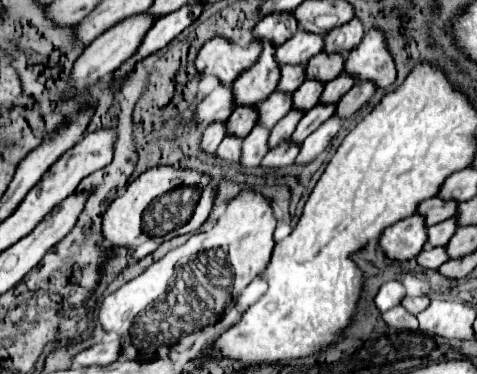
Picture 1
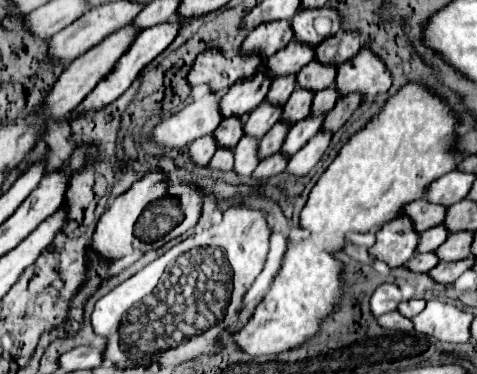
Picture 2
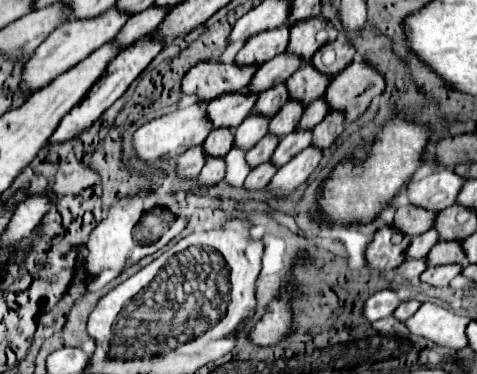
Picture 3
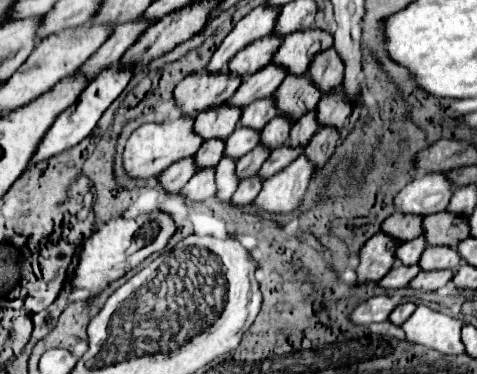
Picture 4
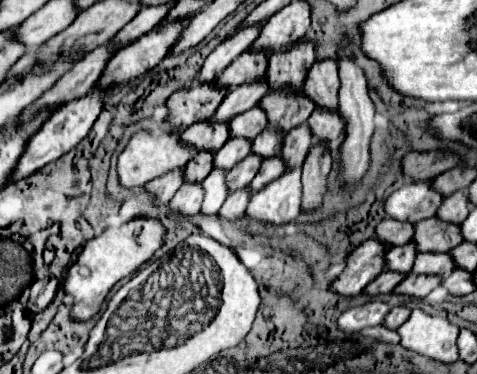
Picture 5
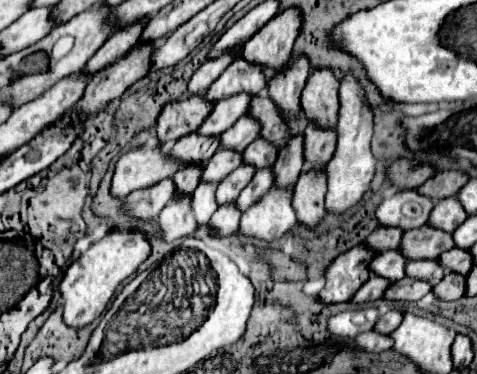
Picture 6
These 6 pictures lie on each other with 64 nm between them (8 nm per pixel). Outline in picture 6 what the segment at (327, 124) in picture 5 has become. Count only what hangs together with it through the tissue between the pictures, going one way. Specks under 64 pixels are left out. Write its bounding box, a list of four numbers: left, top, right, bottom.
[304,122,336,164]

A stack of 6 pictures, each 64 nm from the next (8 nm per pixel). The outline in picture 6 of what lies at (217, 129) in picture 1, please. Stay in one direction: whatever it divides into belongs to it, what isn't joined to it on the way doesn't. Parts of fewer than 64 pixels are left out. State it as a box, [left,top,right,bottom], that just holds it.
[124,178,176,220]

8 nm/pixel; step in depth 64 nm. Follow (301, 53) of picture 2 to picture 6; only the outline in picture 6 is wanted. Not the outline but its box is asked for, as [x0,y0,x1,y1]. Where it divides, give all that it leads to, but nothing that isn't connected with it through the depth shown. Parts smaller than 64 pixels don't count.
[198,92,254,136]

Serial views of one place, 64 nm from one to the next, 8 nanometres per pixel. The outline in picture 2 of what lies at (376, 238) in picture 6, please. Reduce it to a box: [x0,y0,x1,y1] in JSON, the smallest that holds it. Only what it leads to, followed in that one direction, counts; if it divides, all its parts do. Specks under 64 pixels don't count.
[404,200,446,232]

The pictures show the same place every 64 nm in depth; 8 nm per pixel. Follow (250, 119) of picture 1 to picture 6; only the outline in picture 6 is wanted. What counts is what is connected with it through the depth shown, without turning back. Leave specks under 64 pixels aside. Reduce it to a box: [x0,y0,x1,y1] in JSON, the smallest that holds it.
[176,164,204,194]

